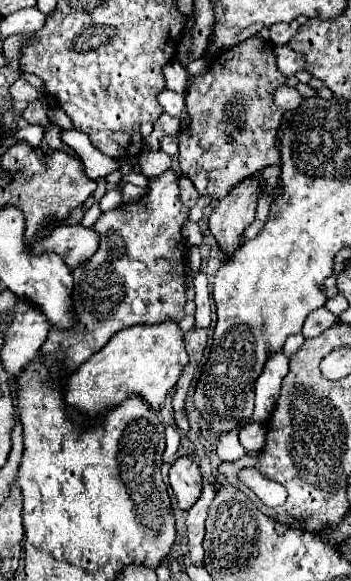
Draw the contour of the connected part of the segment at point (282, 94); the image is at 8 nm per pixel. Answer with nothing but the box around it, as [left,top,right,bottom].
[274,87,302,111]

